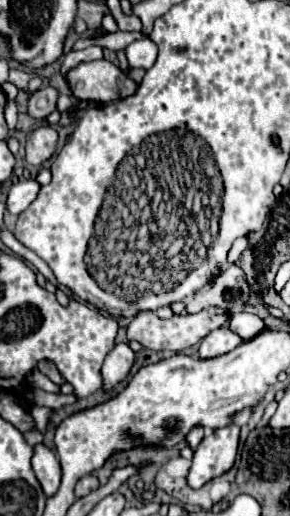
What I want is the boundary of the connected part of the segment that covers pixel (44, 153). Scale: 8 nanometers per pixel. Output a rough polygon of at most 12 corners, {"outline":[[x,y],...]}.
{"outline":[[38,127],[26,141],[26,161],[40,167],[58,149],[58,133]]}

